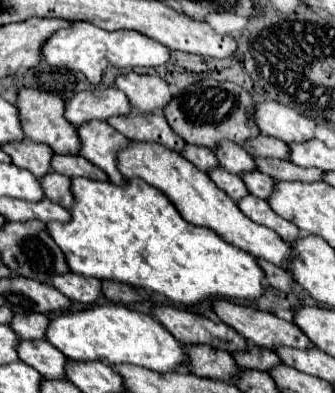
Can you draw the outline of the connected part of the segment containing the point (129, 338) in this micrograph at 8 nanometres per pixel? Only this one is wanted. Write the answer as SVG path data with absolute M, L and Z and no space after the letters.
M106 302L80 312L54 314L48 322L44 340L70 360L100 360L108 366L136 364L154 372L174 372L186 364L182 344L156 318L124 304Z

